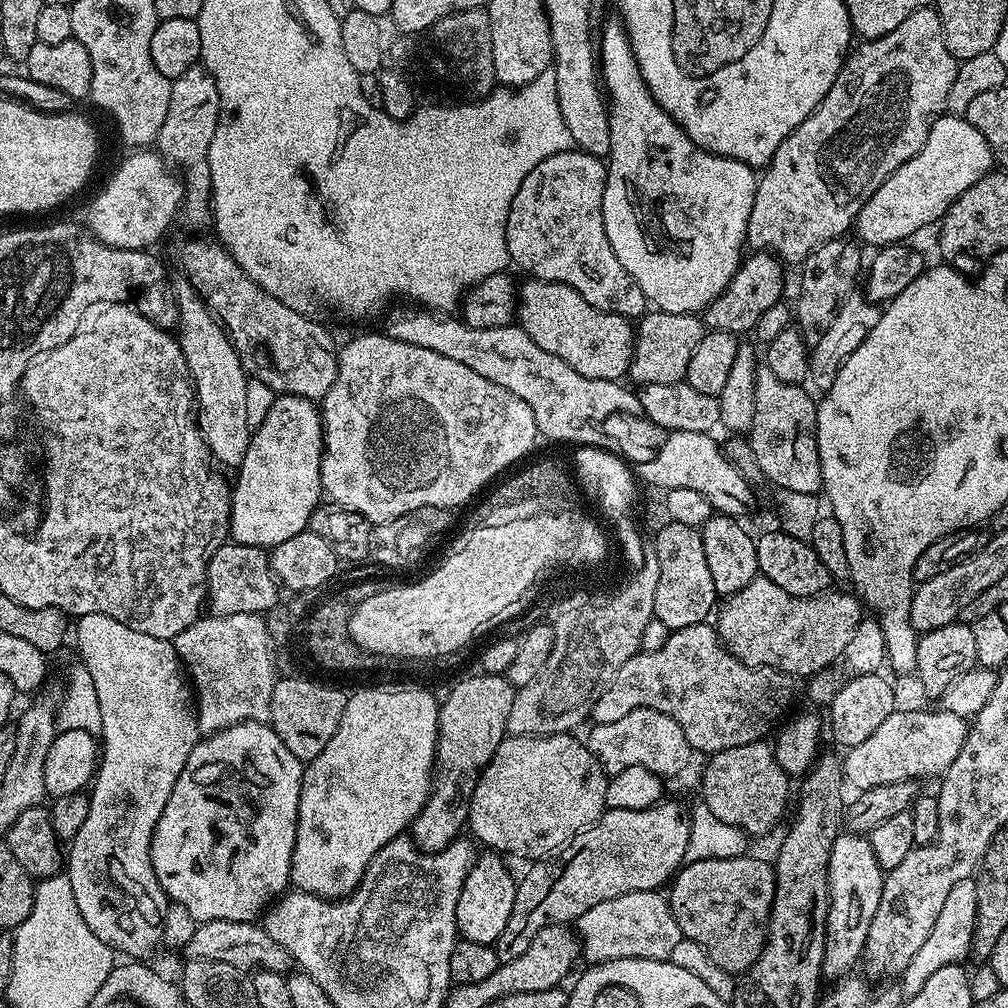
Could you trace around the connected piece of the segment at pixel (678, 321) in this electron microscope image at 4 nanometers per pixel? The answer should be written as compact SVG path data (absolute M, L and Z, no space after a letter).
M659 310L645 311L639 317L634 328L636 349L632 355L632 365L628 367L628 376L636 386L646 384L679 384L684 380L686 366L690 366L690 357L702 342L705 334L704 321L699 315L670 314Z

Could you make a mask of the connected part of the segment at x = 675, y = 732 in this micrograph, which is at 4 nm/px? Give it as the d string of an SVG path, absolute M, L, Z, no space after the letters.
M630 710L630 714L614 722L592 724L590 730L592 733L586 736L588 749L608 774L626 770L626 766L646 766L646 770L669 778L678 775L694 759L692 747L686 742L686 734L682 734L682 726L658 710Z

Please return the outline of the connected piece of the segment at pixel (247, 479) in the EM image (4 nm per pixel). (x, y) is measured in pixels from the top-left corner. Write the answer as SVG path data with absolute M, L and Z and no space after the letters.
M277 395L269 403L266 418L251 433L244 460L235 473L231 522L228 531L237 544L271 550L307 529L316 508L321 507L324 422L313 401L301 396Z

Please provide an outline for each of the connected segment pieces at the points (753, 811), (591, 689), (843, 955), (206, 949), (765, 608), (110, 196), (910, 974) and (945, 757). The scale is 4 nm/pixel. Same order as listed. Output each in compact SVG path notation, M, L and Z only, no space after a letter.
M755 740L746 746L730 746L730 750L713 752L707 757L708 765L700 776L700 792L702 802L714 814L714 818L722 818L722 822L730 822L738 826L749 837L764 836L784 816L784 807L788 804L788 782L790 776L778 764L773 752L773 745L764 740Z
M655 547L644 550L644 564L631 573L633 575L617 592L572 592L556 604L556 613L550 617L554 646L542 674L534 678L525 688L516 689L514 706L510 706L507 735L510 736L553 736L577 731L583 720L587 721L592 714L594 702L614 682L614 674L626 666L631 656L641 651L642 630L650 626L654 618L654 594L658 591L658 558Z
M841 831L830 846L828 863L828 913L820 967L820 975L825 981L835 982L857 971L864 955L866 934L870 934L870 922L874 922L874 913L882 899L885 875L885 869L878 866L878 858L874 858L867 835Z
M206 920L197 923L190 942L182 949L188 960L226 962L241 970L287 973L293 967L292 956L270 938L270 934L259 923L250 920Z
M757 574L742 590L727 597L719 605L714 616L714 627L724 647L742 663L752 668L774 668L789 678L807 678L823 668L833 667L843 657L846 646L850 646L854 630L858 630L862 604L851 591L848 592L829 590L819 596L795 596L786 594L782 586L774 586L770 578Z
M136 150L116 168L108 185L92 200L90 231L111 248L148 250L168 232L184 203L184 181L156 150Z
M969 878L958 882L958 886L954 886L954 890L950 890L950 895L946 897L946 902L934 922L934 930L930 930L925 944L918 949L918 954L914 954L914 958L910 958L910 966L906 966L904 973L898 977L898 987L905 997L918 994L918 990L922 990L922 985L936 971L942 970L942 966L958 964L969 959L972 939L976 933L977 914L978 890L975 879Z
M897 710L858 746L847 749L843 757L844 779L856 790L870 786L882 786L886 782L903 780L919 781L920 776L939 777L958 758L964 740L968 736L969 725L965 717L935 710L936 712L904 712Z

